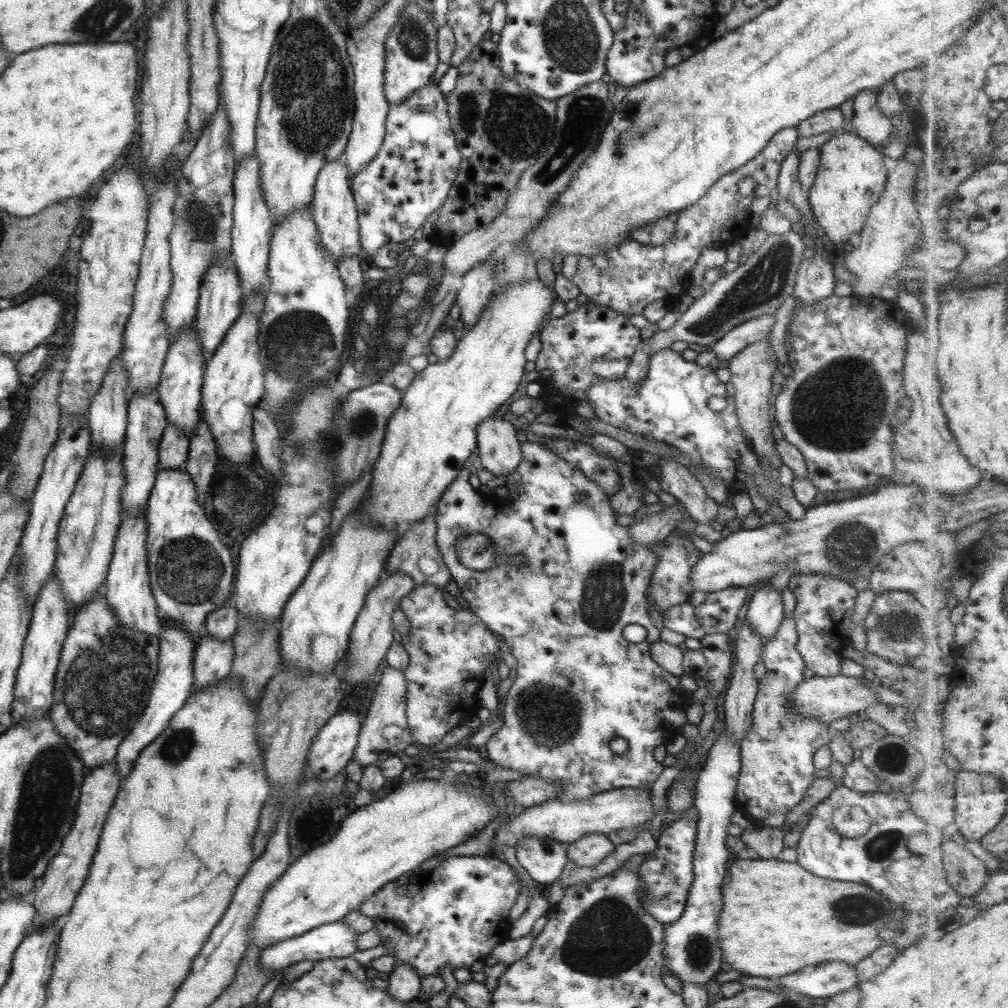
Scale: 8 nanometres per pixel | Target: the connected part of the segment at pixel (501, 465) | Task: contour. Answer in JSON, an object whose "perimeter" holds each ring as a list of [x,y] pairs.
{"perimeter":[[[495,416],[484,418],[475,428],[476,447],[481,466],[497,476],[511,474],[521,462],[517,428],[511,421]]]}

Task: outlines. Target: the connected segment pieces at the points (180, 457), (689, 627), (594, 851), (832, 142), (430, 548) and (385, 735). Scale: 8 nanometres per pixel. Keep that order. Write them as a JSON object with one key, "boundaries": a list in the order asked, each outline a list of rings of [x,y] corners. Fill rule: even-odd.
{"boundaries":[[[[167,422],[157,449],[158,470],[182,468],[188,453],[188,435]]],[[[683,603],[669,607],[662,613],[663,627],[687,638],[701,639],[704,631],[698,626],[694,607]]],[[[591,834],[568,843],[566,860],[573,861],[577,866],[592,867],[613,849],[614,845],[605,835]]],[[[850,130],[836,132],[818,150],[819,166],[808,192],[808,206],[813,221],[823,228],[833,245],[843,245],[851,234],[857,234],[864,226],[873,202],[877,202],[885,188],[887,171],[883,167],[882,154]]],[[[435,506],[431,514],[425,514],[419,522],[413,522],[403,536],[394,541],[384,563],[384,570],[380,574],[378,583],[387,575],[394,573],[406,574],[416,586],[429,585],[444,590],[445,584],[450,579],[450,574],[444,566],[442,556],[438,552],[435,542]]],[[[386,665],[382,670],[379,683],[375,686],[375,692],[371,697],[372,700],[365,714],[365,719],[359,729],[357,746],[352,754],[352,760],[355,760],[361,767],[376,762],[377,756],[382,752],[390,755],[400,755],[406,746],[412,744],[412,738],[407,735],[405,692],[406,682],[403,670]]]]}

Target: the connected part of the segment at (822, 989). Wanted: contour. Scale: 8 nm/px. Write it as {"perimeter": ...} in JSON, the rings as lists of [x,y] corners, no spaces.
{"perimeter":[[[823,962],[805,966],[799,972],[775,980],[781,989],[809,998],[828,998],[858,986],[855,967],[845,962]]]}

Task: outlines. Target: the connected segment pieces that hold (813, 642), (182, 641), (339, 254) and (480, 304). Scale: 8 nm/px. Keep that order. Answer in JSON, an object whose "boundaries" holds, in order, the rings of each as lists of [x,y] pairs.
{"boundaries":[[[[811,573],[792,574],[787,588],[795,596],[796,603],[791,613],[797,634],[795,646],[805,668],[818,677],[839,674],[843,647],[850,644],[851,615],[858,592],[837,578]]],[[[163,621],[162,631],[158,634],[158,663],[157,672],[153,684],[149,690],[147,706],[142,710],[141,717],[133,729],[121,739],[116,754],[112,760],[120,782],[125,780],[129,770],[133,768],[133,762],[137,758],[141,748],[145,748],[153,738],[161,734],[161,730],[167,726],[173,714],[177,712],[188,701],[192,692],[193,682],[193,653],[196,643],[189,636],[189,632],[181,631],[180,627],[173,627]]],[[[345,154],[333,158],[331,162],[325,162],[317,172],[313,186],[313,198],[311,204],[311,215],[321,246],[337,264],[345,256],[356,256],[359,252],[359,233],[355,202],[350,190],[350,179],[345,168]]],[[[481,260],[461,278],[462,286],[456,296],[459,320],[465,328],[477,322],[481,310],[487,306],[491,291],[495,288],[496,273],[493,260]]]]}

